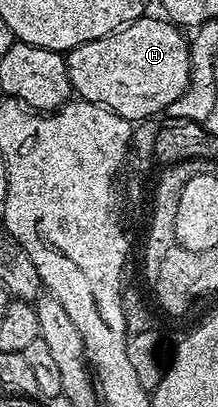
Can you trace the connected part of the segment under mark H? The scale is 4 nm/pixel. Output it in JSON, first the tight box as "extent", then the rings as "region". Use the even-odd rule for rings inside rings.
{"extent":[65,18,190,121],"region":[[[150,18],[137,19],[120,31],[65,52],[70,89],[77,98],[99,103],[131,121],[150,121],[184,93],[190,83],[187,36],[169,18]]]}

